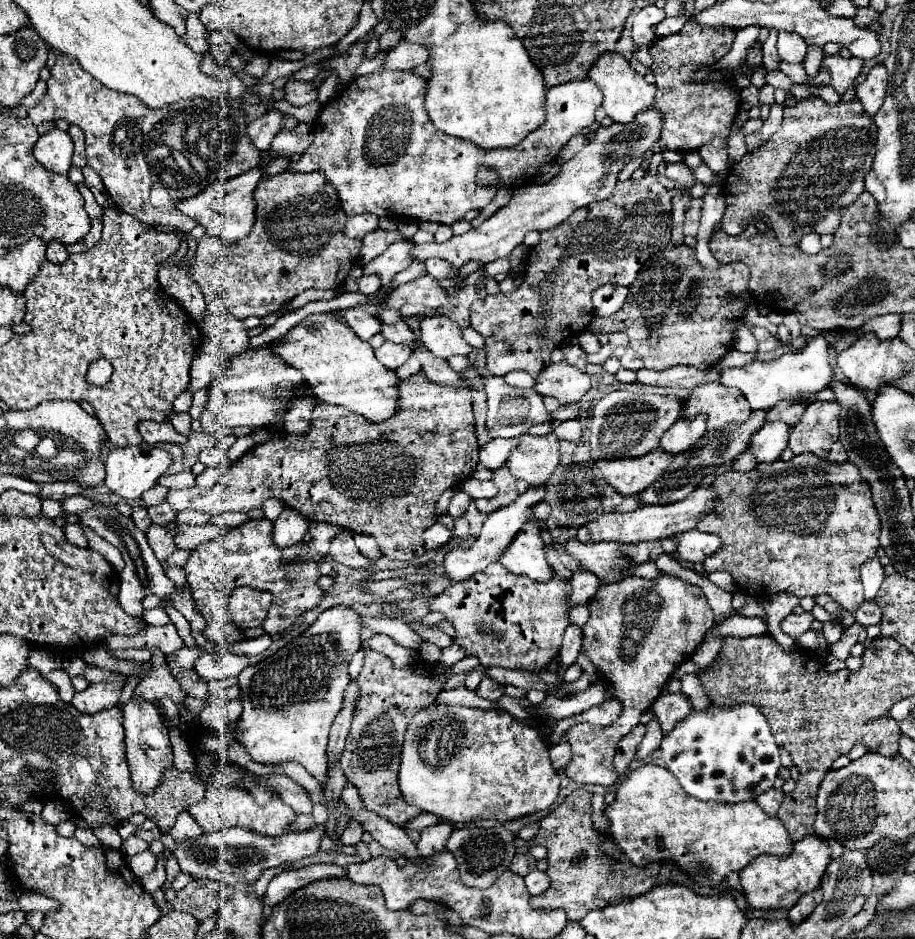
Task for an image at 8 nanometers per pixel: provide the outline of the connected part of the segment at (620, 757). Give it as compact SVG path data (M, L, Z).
M638 725L634 727L634 731L630 731L628 735L624 735L616 747L616 757L614 757L614 767L620 775L626 773L630 761L636 757L636 751L638 751L638 745L644 737L644 725Z

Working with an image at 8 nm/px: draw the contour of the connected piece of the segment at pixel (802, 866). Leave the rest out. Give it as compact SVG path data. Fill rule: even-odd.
M808 835L802 841L796 841L790 855L760 855L754 859L754 863L748 863L740 871L740 883L744 889L744 895L754 909L780 909L780 907L792 907L804 893L816 889L820 885L820 879L826 871L826 865L830 863L830 845L818 835Z

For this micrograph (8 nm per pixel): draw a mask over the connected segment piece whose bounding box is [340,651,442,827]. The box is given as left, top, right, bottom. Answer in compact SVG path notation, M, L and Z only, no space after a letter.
M374 651L366 653L364 667L356 681L360 687L360 697L356 699L340 767L348 781L356 785L364 805L370 811L384 815L384 819L398 827L404 827L422 813L418 807L408 805L398 789L398 767L404 733L410 725L410 719L422 711L422 707L430 707L434 703L436 695L442 691L442 683L434 681L434 673L430 673L422 661L416 661L404 669L396 669L386 655Z

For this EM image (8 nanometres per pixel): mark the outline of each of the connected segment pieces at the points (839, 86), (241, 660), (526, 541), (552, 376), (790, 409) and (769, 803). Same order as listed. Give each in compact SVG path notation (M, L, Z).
M824 55L822 57L822 67L826 67L826 71L830 71L830 85L836 89L838 95L842 95L858 77L860 67L862 67L862 59L844 59L840 55Z
M214 651L214 653L204 653L196 661L194 669L202 679L212 681L212 679L238 677L242 673L242 669L246 669L246 665L250 665L250 659L246 655L234 655L234 653L218 655Z
M528 521L522 531L514 535L510 547L502 551L498 563L516 575L528 575L534 581L546 581L554 573L552 565L544 559L544 543L534 521Z
M568 361L548 363L538 373L534 389L540 395L556 397L560 403L576 403L590 389L590 377Z
M778 403L768 411L766 421L784 421L786 425L794 427L800 421L804 409L806 409L804 403Z
M770 789L770 791L762 793L762 795L756 799L756 803L758 803L758 805L762 807L762 811L766 811L768 815L776 815L782 799L784 799L784 793L782 793L780 789Z

